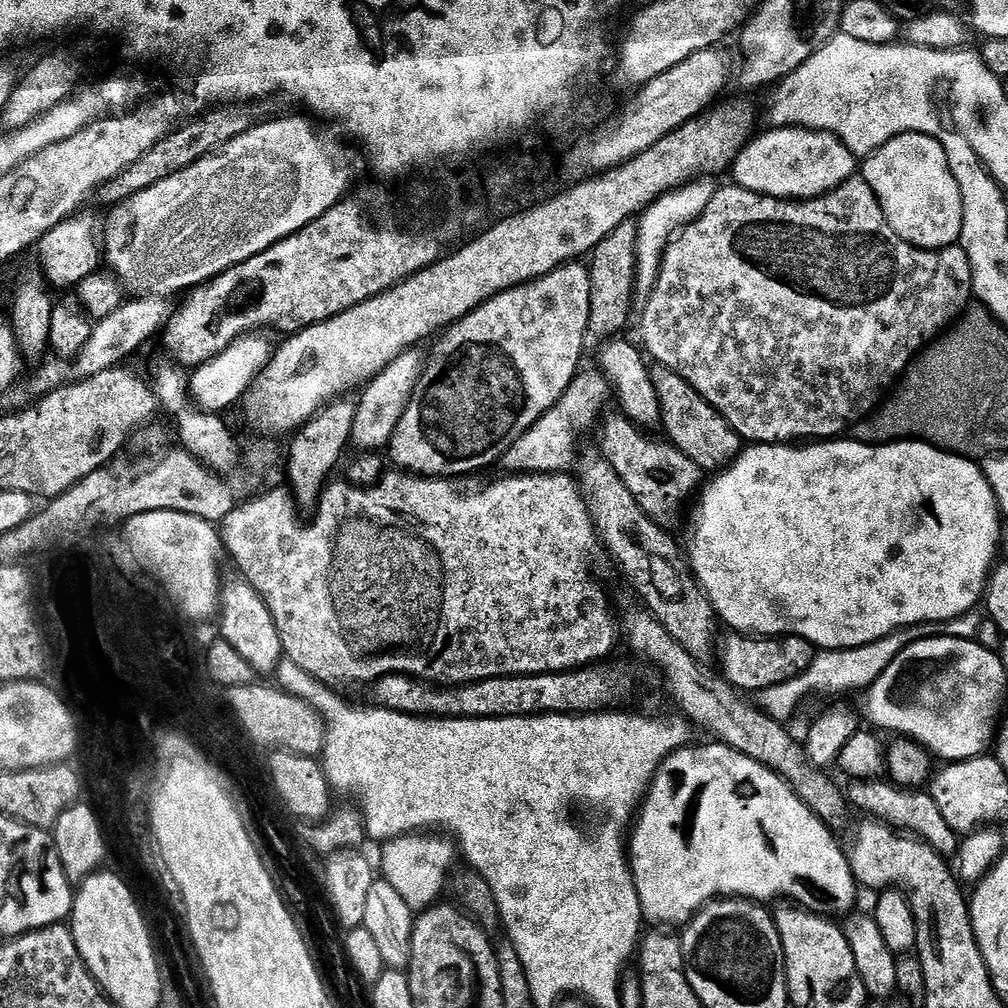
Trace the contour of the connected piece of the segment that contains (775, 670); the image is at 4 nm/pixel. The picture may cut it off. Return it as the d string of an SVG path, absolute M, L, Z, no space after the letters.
M728 634L724 641L719 641L719 671L731 687L741 693L759 694L770 686L784 684L795 676L808 671L817 656L817 649L801 636L758 636L755 634Z

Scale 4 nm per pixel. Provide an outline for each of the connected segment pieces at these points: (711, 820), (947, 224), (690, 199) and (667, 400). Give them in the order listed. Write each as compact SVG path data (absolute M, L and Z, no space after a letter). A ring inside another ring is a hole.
M711 743L705 748L682 748L661 764L639 805L634 820L636 829L630 832L630 863L640 895L640 911L645 921L653 920L656 926L687 925L705 904L717 898L772 902L776 900L772 892L792 888L792 884L788 884L788 872L764 868L764 864L776 864L776 856L768 852L768 840L760 836L756 820L752 820L756 808L748 808L748 804L756 804L756 800L752 800L756 784L748 784L748 772L764 772L767 765L727 744Z
M907 132L890 140L879 148L861 165L862 178L874 190L884 216L890 222L891 228L904 241L915 245L916 248L939 250L951 247L963 235L964 212L961 190L954 174L951 172L947 153L942 143L926 135L924 132Z
M700 178L695 181L689 181L685 185L681 185L671 192L664 193L645 211L639 219L638 228L638 246L637 246L637 277L635 283L635 291L642 296L647 296L654 290L657 280L660 277L661 262L664 260L664 249L667 248L671 238L682 229L692 224L694 220L705 212L706 206L709 205L710 198L713 197L716 186L711 183L711 179Z
M656 364L650 371L660 399L662 428L668 431L667 439L671 444L682 450L686 458L693 460L708 474L723 470L733 463L742 451L742 441L736 431L728 425L724 415L709 400L702 398L698 390L694 390L684 378L668 367Z

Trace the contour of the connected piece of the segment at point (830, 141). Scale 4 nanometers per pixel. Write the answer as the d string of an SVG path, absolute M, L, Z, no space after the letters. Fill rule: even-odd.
M772 128L765 136L758 136L745 144L731 165L730 173L739 187L757 192L759 196L814 200L849 183L857 175L857 157L829 132L815 132L813 128Z

